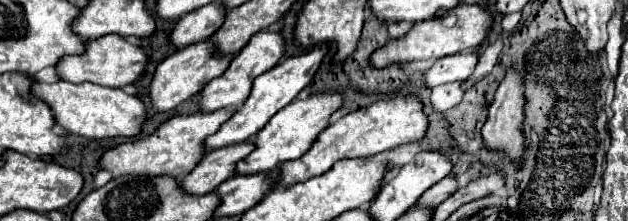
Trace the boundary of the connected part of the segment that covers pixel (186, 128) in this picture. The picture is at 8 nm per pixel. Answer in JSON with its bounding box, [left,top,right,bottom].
[99,110,233,178]

